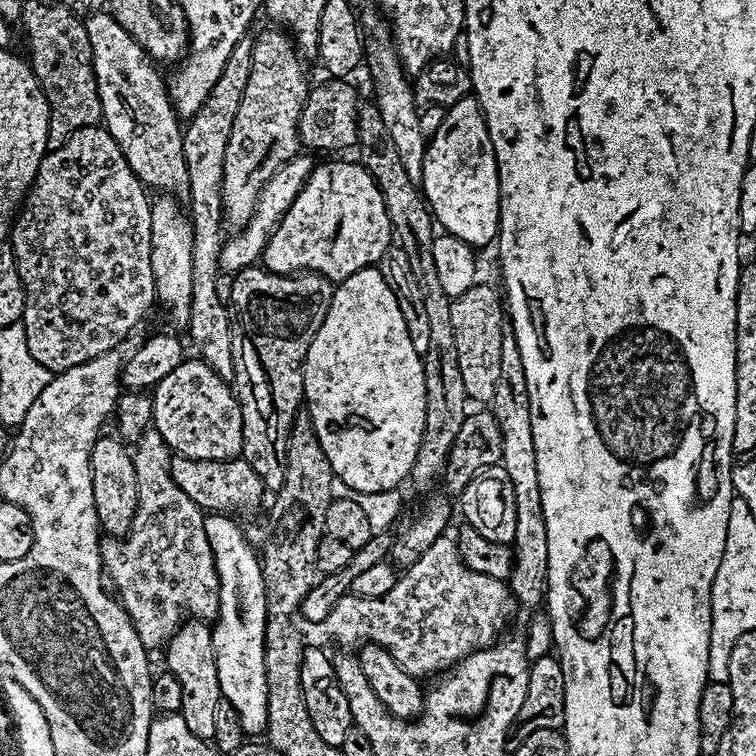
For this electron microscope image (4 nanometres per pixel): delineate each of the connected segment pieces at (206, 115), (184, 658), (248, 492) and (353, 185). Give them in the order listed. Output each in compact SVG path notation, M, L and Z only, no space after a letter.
M246 34L238 38L234 50L230 50L230 58L226 58L226 66L222 66L222 74L218 74L218 82L214 82L214 90L206 94L206 102L198 108L198 114L194 114L183 125L184 133L184 157L186 158L186 170L188 171L188 198L187 207L192 207L192 224L190 220L190 235L192 238L192 273L194 274L194 290L190 298L190 322L186 329L186 335L192 339L196 347L195 355L204 363L211 366L226 381L231 381L236 375L234 370L234 350L232 338L234 335L234 320L230 315L229 305L222 298L218 298L218 286L216 277L221 275L220 250L226 239L224 220L224 203L222 202L222 178L226 166L226 146L230 146L230 130L234 130L234 118L238 118L238 106L242 102L242 94L246 94L246 81L250 78L250 66L254 66L254 42L256 36Z
M185 619L176 633L169 638L167 652L167 671L172 672L174 678L178 678L178 682L182 682L182 706L178 715L186 722L186 726L190 726L190 734L211 741L214 734L214 710L222 699L218 686L218 666L212 645L212 628L205 621Z
M173 455L172 477L174 482L178 482L178 490L182 490L182 494L186 494L186 498L190 498L190 502L194 502L200 509L207 510L212 514L236 513L256 508L260 504L260 499L266 496L262 478L258 478L258 474L254 474L252 467L243 458L199 460L198 458Z
M332 158L329 164L317 163L309 178L302 186L298 198L286 210L280 224L272 232L268 245L264 247L263 267L270 272L316 272L327 280L339 282L350 278L363 268L379 265L382 254L393 243L392 223L386 214L386 202L382 202L382 194L374 182L374 178L359 162L351 164L348 160Z

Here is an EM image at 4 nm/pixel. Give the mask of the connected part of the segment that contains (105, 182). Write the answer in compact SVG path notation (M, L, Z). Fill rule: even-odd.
M103 126L83 128L70 134L70 138L62 142L62 146L44 153L36 176L32 180L32 187L29 188L28 195L22 201L22 207L15 213L10 225L10 247L18 266L18 278L22 278L24 287L22 323L26 334L26 346L30 346L30 354L34 354L34 358L38 358L38 362L42 362L42 366L46 366L49 372L53 374L64 372L67 368L73 368L82 362L101 356L104 352L109 352L111 348L117 348L123 340L133 335L132 331L143 322L144 315L151 310L152 304L154 308L157 299L154 270L150 270L151 213L149 193L134 174L134 170L130 170L118 142L114 142L107 128Z

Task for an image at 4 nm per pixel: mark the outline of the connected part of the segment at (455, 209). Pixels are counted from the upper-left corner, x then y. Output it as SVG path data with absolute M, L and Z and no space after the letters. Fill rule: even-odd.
M475 95L462 98L447 109L442 126L427 141L419 187L432 209L435 223L445 233L462 242L478 246L497 239L500 230L500 179L494 146L490 142L484 112Z

